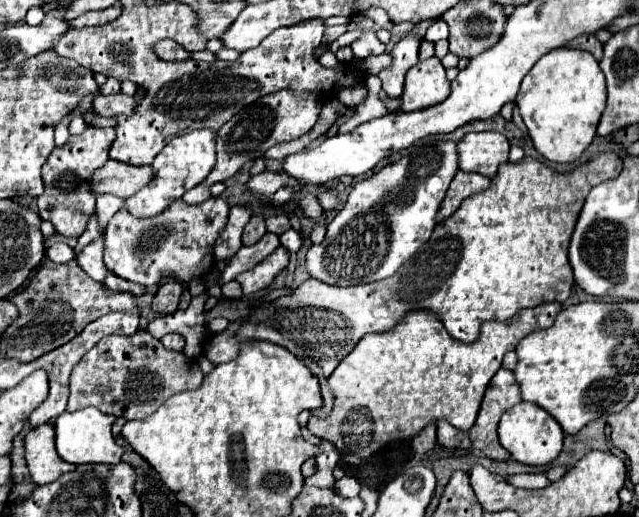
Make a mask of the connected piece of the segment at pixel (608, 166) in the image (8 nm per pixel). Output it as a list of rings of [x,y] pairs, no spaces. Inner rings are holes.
[[[614,151],[596,153],[590,161],[568,173],[556,173],[534,157],[524,157],[518,163],[502,163],[498,173],[490,179],[488,189],[470,195],[470,199],[466,197],[458,211],[452,213],[452,217],[448,217],[444,223],[436,225],[430,241],[426,241],[426,245],[422,245],[422,249],[392,277],[354,287],[338,287],[326,285],[324,281],[306,279],[292,291],[292,295],[272,301],[272,321],[270,303],[262,303],[250,309],[250,313],[240,323],[238,337],[276,343],[300,359],[318,363],[326,377],[332,375],[332,371],[354,349],[360,337],[366,333],[390,331],[410,309],[428,309],[438,313],[454,339],[472,343],[478,339],[478,331],[484,321],[506,321],[520,309],[536,307],[546,301],[562,303],[568,299],[574,285],[572,267],[568,263],[568,243],[582,203],[594,185],[610,177],[618,177],[620,171],[622,159]]]

